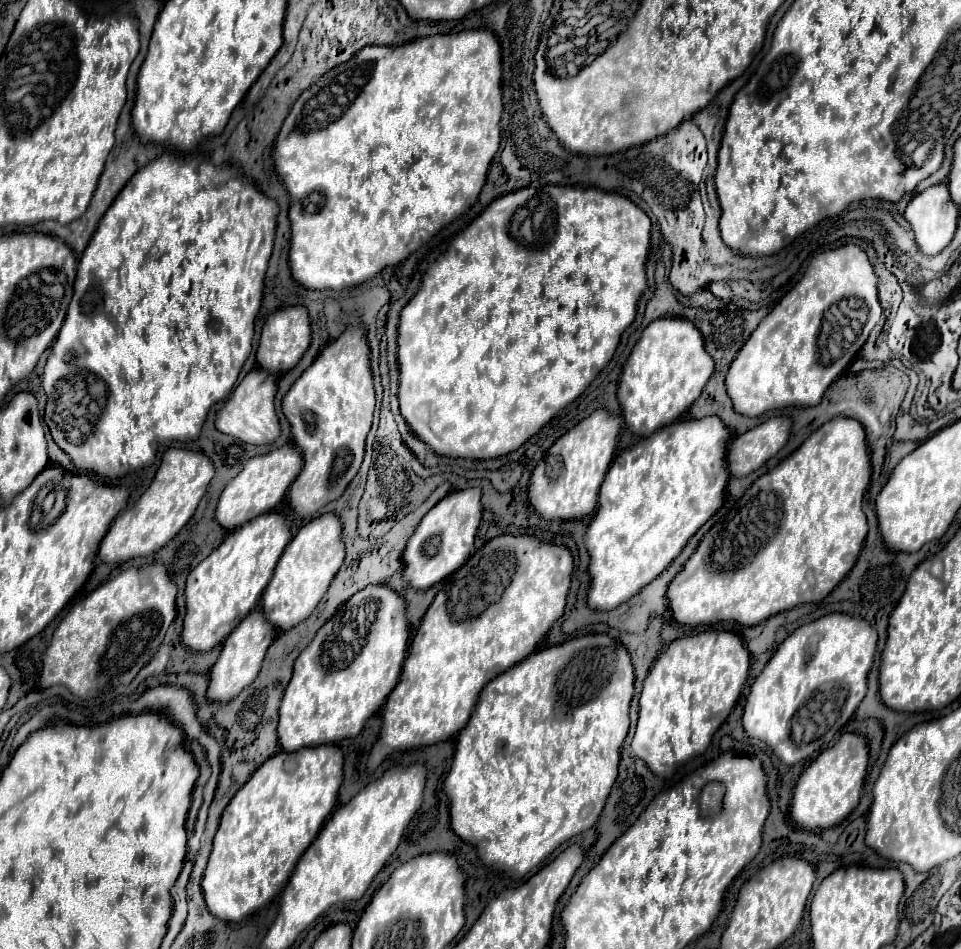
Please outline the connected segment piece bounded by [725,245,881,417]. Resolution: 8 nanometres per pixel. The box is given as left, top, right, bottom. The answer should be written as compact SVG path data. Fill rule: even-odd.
M845 245L819 253L803 279L759 323L731 363L725 385L735 411L759 417L791 405L819 405L825 389L859 355L879 317L877 275L865 251ZM855 299L863 303L855 303Z

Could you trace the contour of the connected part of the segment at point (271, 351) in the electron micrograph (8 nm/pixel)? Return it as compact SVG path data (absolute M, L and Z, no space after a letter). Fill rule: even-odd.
M283 307L271 313L263 325L261 339L259 339L259 349L257 349L257 363L273 373L273 375L283 375L291 371L303 353L307 351L311 341L311 325L309 325L309 315L305 307Z

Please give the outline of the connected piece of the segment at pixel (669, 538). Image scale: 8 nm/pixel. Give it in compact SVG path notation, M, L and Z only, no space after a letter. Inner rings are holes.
M719 417L683 419L655 431L651 437L615 457L601 485L597 513L585 533L585 545L591 557L587 569L591 575L587 605L591 609L615 609L631 599L639 589L649 585L683 551L697 529L723 505L729 481L725 461L729 439L731 433Z

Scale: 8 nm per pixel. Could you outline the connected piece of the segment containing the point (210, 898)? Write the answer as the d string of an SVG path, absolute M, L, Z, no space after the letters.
M335 745L275 753L249 777L221 815L201 881L207 907L217 919L241 921L283 891L295 863L331 815L341 779L343 753Z

